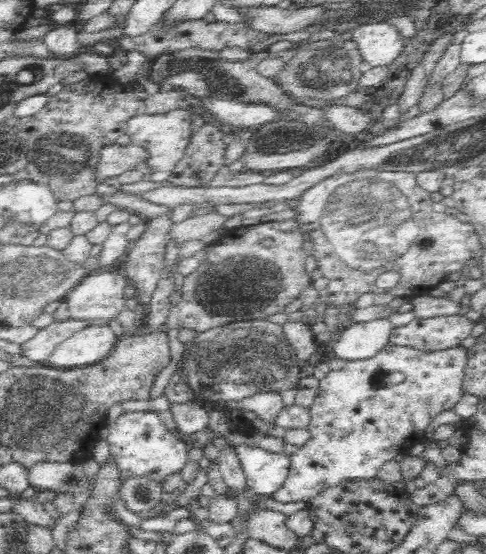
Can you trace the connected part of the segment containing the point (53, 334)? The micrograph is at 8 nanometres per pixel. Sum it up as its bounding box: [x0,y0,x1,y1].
[20,318,89,364]

